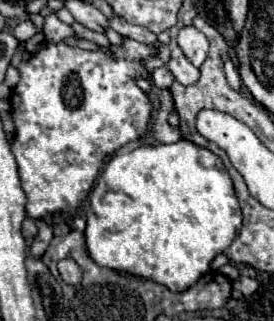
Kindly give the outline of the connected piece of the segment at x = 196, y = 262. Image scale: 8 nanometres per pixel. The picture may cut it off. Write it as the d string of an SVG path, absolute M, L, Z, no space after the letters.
M189 140L139 146L127 154L113 154L97 178L97 186L89 196L89 206L85 228L89 256L99 266L159 282L171 292L187 290L209 272L213 258L231 246L241 228L241 208L221 160Z

